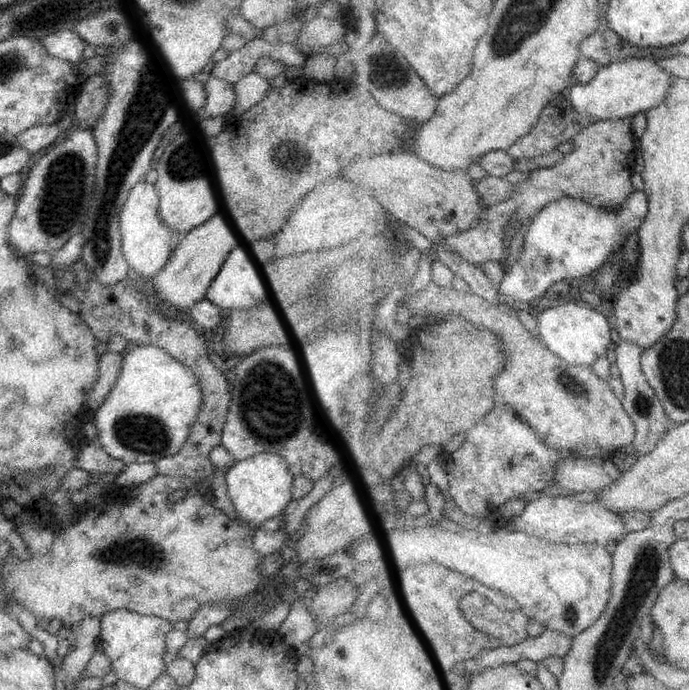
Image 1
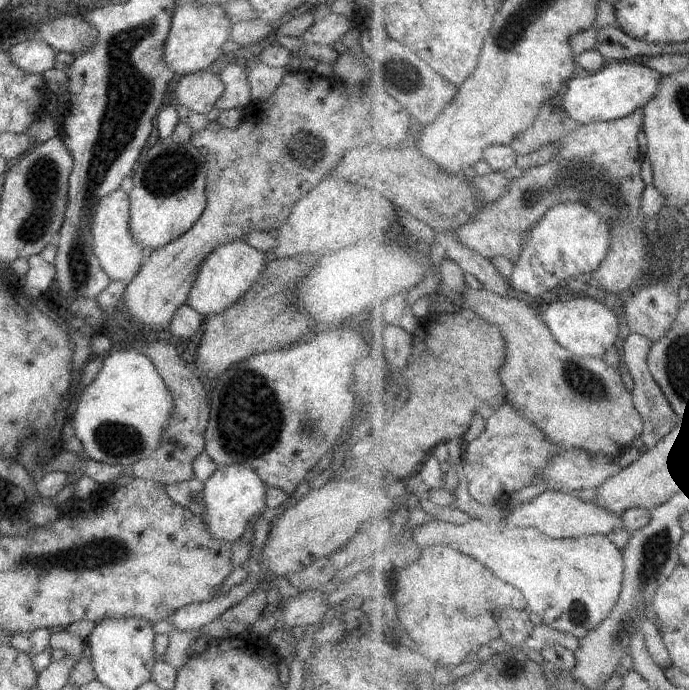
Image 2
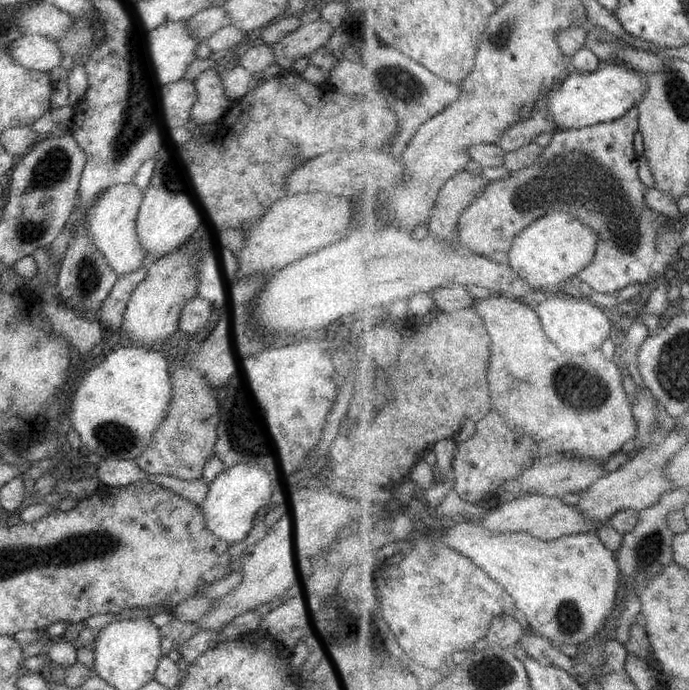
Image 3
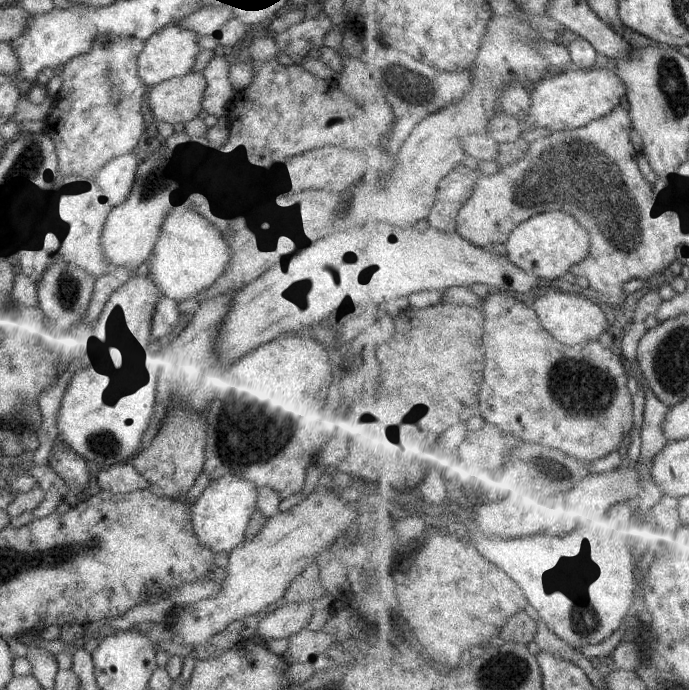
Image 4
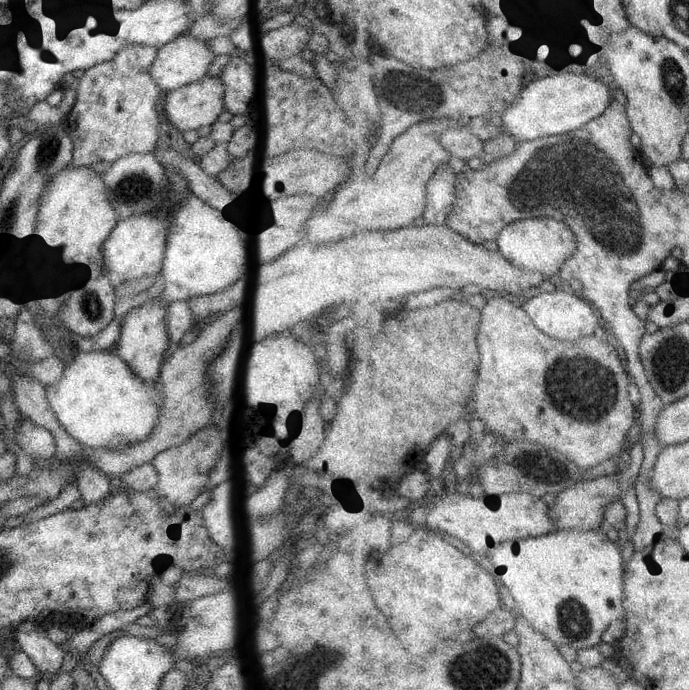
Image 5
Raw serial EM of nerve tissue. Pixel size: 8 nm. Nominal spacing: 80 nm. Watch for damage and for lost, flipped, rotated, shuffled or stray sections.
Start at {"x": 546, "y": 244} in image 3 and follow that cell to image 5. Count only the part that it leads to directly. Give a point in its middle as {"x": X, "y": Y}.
{"x": 541, "y": 246}

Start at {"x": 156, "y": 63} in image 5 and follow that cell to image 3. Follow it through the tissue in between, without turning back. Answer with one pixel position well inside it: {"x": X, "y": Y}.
{"x": 161, "y": 56}

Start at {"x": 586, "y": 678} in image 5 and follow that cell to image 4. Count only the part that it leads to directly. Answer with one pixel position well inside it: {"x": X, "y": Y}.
{"x": 626, "y": 686}

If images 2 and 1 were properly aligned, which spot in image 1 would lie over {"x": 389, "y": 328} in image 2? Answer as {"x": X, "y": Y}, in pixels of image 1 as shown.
{"x": 375, "y": 334}

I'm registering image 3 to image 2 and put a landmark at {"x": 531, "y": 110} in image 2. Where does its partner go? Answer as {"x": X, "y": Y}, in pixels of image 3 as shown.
{"x": 526, "y": 112}

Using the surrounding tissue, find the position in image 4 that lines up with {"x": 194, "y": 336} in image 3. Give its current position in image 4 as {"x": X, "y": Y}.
{"x": 172, "y": 340}

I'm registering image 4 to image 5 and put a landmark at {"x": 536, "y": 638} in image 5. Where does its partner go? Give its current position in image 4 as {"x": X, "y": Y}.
{"x": 551, "y": 640}

